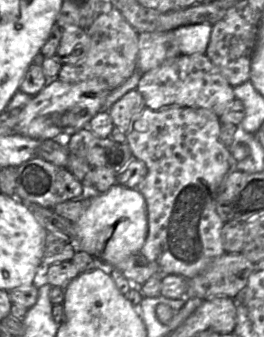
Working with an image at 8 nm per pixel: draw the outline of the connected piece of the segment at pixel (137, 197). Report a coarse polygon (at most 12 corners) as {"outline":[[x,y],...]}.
{"outline":[[115,183],[74,222],[75,246],[114,267],[143,247],[147,205]]}

